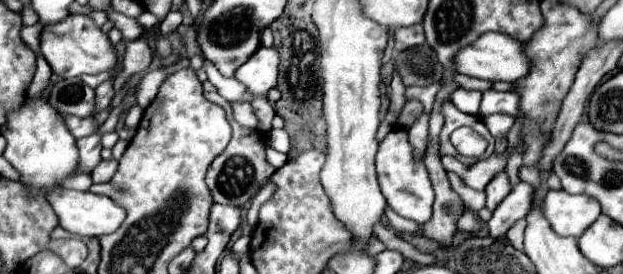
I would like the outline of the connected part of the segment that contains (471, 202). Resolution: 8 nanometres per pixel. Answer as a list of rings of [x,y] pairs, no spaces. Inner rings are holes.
[[[449,174],[449,180],[451,180],[451,186],[453,186],[453,188],[459,192],[459,196],[463,198],[463,202],[465,202],[465,206],[467,206],[469,210],[479,212],[481,208],[485,208],[485,194],[483,194],[483,192],[469,190],[469,188],[461,186],[461,182],[457,182],[457,178],[453,178],[451,174]]]

